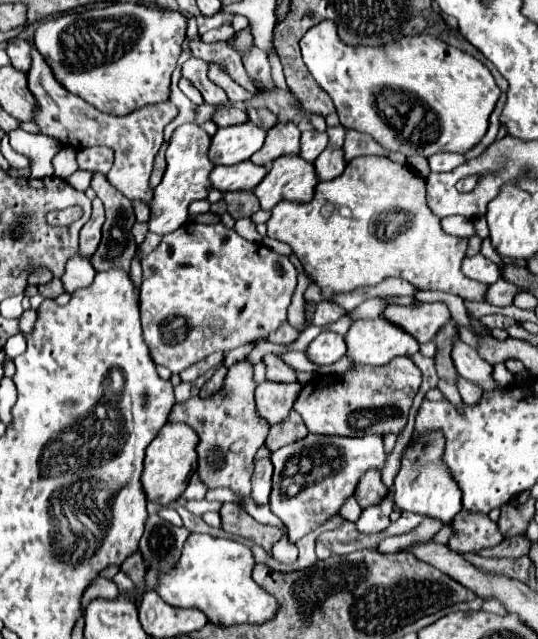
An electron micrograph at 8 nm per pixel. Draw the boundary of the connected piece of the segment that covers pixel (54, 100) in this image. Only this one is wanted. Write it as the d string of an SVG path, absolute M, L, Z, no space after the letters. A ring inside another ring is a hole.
M28 39L30 53L32 53L32 67L28 71L28 87L32 95L36 97L38 111L34 117L34 123L40 127L40 131L48 137L58 139L62 145L70 147L94 147L94 145L104 145L114 149L114 165L112 171L108 171L108 181L116 187L124 197L130 201L144 201L148 207L154 197L154 189L150 189L150 173L152 165L162 141L164 141L164 127L178 115L178 109L166 101L158 103L158 107L142 107L130 115L124 117L114 117L98 111L84 99L72 95L66 91L60 83L56 83L48 63L42 59L34 43ZM84 139L84 145L82 145Z

